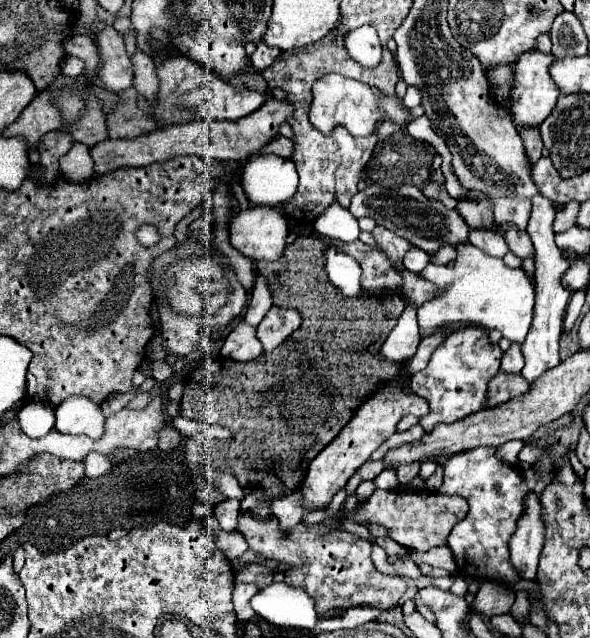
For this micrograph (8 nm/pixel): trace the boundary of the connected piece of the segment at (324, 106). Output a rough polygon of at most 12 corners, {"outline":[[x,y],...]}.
{"outline":[[329,73],[313,83],[309,121],[367,137],[383,115],[409,119],[395,95]]}

